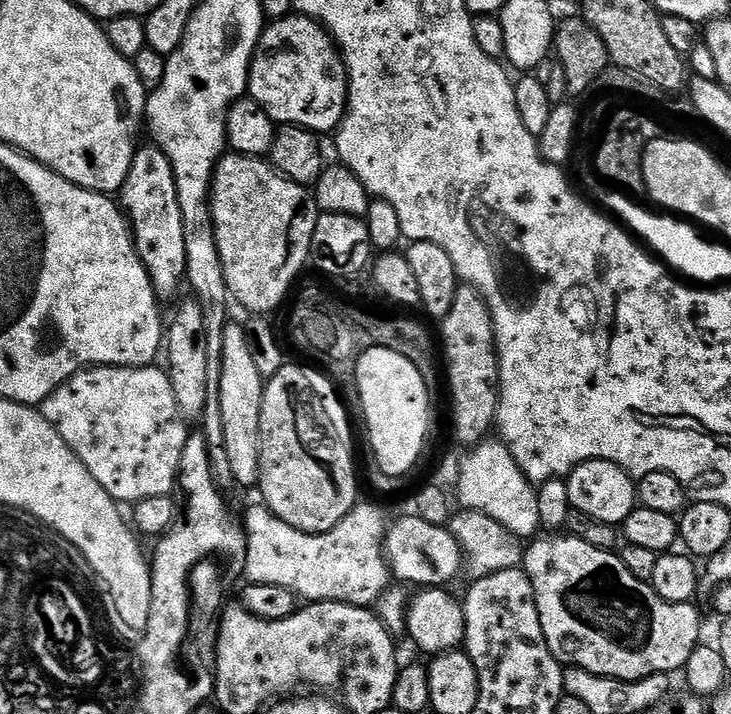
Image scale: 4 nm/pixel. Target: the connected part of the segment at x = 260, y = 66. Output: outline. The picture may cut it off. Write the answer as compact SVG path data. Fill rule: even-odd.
M299 14L271 21L261 34L260 44L252 59L247 95L256 100L277 125L297 124L299 128L308 128L317 134L335 133L348 107L348 70L328 29L319 20Z

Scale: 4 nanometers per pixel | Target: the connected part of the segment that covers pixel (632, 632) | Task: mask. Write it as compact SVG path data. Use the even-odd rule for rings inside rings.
M544 534L544 537L542 536L533 539L527 545L522 571L530 578L530 586L534 590L534 598L536 599L538 618L542 622L542 634L546 638L550 654L554 654L554 658L560 665L564 668L581 668L595 676L608 676L611 680L641 680L654 674L679 673L683 669L690 654L701 643L700 612L695 608L697 606L695 603L671 604L658 598L651 583L634 578L634 574L630 574L630 570L626 570L623 559L616 552L598 550L598 546L590 546L590 542L582 542L577 536L571 534Z

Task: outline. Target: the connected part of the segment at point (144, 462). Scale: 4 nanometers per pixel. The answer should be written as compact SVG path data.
M97 366L85 368L74 373L65 384L58 386L58 390L54 390L47 396L42 405L42 415L46 418L46 422L50 422L50 426L54 426L54 430L58 430L58 434L64 439L66 446L70 446L70 450L74 450L74 454L82 462L82 466L86 466L86 470L90 470L90 474L94 474L98 486L102 486L102 490L106 490L106 494L110 494L113 500L124 506L127 506L127 504L128 506L135 506L144 499L167 496L175 489L176 477L180 471L182 450L190 435L190 429L184 425L186 423L185 417L175 400L169 373L163 367L162 369L156 367L114 368L111 366Z

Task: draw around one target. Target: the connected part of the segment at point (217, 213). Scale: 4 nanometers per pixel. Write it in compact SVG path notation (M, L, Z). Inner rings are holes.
M228 154L221 159L215 173L214 183L212 185L212 195L210 197L212 206L212 224L216 228L215 247L217 254L222 262L222 270L226 278L226 286L230 293L231 299L236 300L245 308L248 314L268 314L272 312L284 299L288 296L288 291L292 288L292 283L296 280L296 275L309 263L311 254L311 239L314 238L314 226L318 222L321 213L316 206L315 195L305 185L296 184L292 180L287 180L285 176L281 176L271 163L265 162L263 159L255 156L242 156L239 154Z

